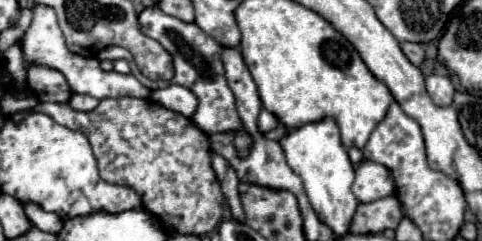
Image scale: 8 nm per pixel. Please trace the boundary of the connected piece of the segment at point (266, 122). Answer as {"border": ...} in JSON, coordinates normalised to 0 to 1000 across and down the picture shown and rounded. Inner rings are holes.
{"border":[[[544,456],[539,490],[535,490],[535,523],[539,523],[539,539],[552,556],[552,548],[560,548],[560,539],[568,539],[568,531],[577,523],[577,498],[573,498],[573,481],[560,473],[556,456]]]}

